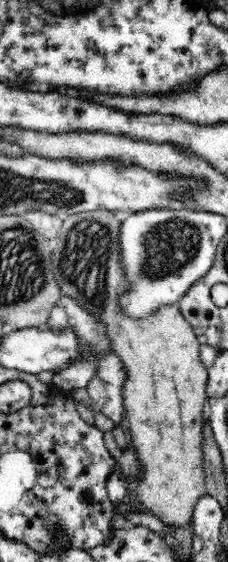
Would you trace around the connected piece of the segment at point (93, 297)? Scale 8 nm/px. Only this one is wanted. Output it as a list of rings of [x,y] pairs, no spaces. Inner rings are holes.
[[[86,211],[80,213],[74,213],[74,215],[68,215],[64,225],[62,225],[62,233],[60,233],[60,241],[62,241],[62,249],[60,249],[60,257],[54,253],[54,263],[52,263],[52,269],[54,269],[54,277],[58,279],[60,283],[60,289],[62,289],[62,296],[67,295],[71,297],[76,304],[80,305],[85,311],[89,311],[89,315],[93,315],[97,321],[100,321],[105,326],[105,333],[111,341],[111,350],[114,354],[120,356],[120,360],[126,366],[126,381],[124,381],[124,406],[126,406],[126,418],[128,418],[128,428],[132,428],[130,431],[130,438],[132,438],[132,444],[136,444],[136,455],[139,455],[140,469],[144,472],[144,475],[140,477],[139,487],[139,499],[143,501],[151,511],[153,511],[154,517],[159,519],[169,526],[186,526],[193,525],[193,512],[198,503],[200,497],[204,497],[207,494],[206,490],[206,477],[203,469],[203,455],[202,455],[202,440],[203,440],[203,424],[204,423],[204,411],[206,410],[207,395],[206,388],[209,380],[209,370],[202,360],[200,360],[200,343],[196,337],[195,331],[192,330],[190,322],[182,312],[178,304],[161,305],[158,309],[155,309],[150,315],[143,318],[132,318],[132,316],[126,316],[120,308],[120,302],[118,297],[130,289],[130,282],[125,277],[125,269],[122,268],[122,262],[120,262],[120,239],[118,239],[118,229],[120,229],[120,221],[116,219],[116,213],[114,211]]]

